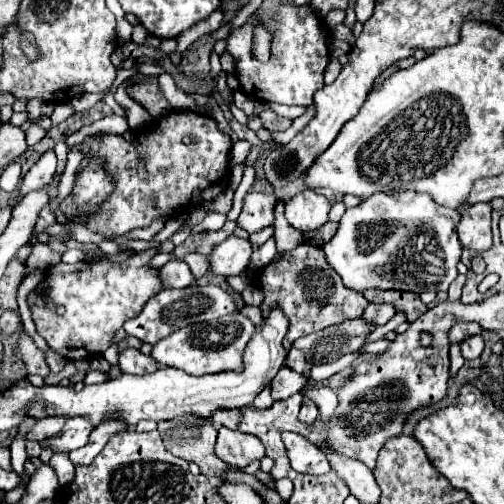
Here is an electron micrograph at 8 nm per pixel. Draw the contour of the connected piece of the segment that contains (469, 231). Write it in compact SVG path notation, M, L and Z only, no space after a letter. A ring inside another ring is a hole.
M477 203L463 213L457 233L459 233L459 241L465 247L469 247L477 253L491 249L491 245L493 245L491 211L493 209L489 203Z

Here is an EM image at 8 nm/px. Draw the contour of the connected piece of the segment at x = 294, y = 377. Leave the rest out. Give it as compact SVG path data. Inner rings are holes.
M283 365L279 369L279 373L275 375L275 379L273 379L271 395L273 395L275 401L287 399L287 397L291 397L295 393L301 393L303 387L307 387L307 383L309 383L309 377L307 375L301 375L297 371L293 371L291 367Z

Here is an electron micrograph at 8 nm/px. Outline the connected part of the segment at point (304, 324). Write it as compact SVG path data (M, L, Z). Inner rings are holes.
M301 243L295 249L285 251L281 259L271 261L259 275L259 289L263 293L263 303L259 305L263 317L273 309L281 309L289 319L289 329L283 339L285 351L289 351L293 341L303 335L321 331L347 319L361 317L365 307L369 305L361 291L353 291L343 285L341 277L327 263L323 249L311 243Z

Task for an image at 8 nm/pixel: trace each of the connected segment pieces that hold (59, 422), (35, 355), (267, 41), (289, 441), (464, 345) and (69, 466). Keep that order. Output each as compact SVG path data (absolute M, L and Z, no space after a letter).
M46 416L35 423L35 427L27 433L27 439L35 439L35 441L41 441L45 437L51 437L55 435L61 427L67 421L67 417L64 416Z
M21 331L19 333L19 353L21 353L23 365L25 365L25 369L27 369L29 375L41 375L41 377L47 377L49 375L49 367L45 363L45 357L35 347L35 343L27 335L27 331Z
M257 27L255 29L255 43L253 43L255 57L261 61L267 61L269 59L269 45L271 45L271 35L265 29Z
M291 431L283 433L283 443L293 469L311 475L324 475L331 471L331 465L325 459L323 451L311 445L303 435L297 435Z
M471 335L471 337L461 341L461 353L465 359L475 359L481 355L483 345L485 345L485 341L481 335Z
M55 453L49 463L55 469L61 487L67 487L67 485L73 483L73 479L75 479L75 467L73 467L73 463L71 463L67 453Z

